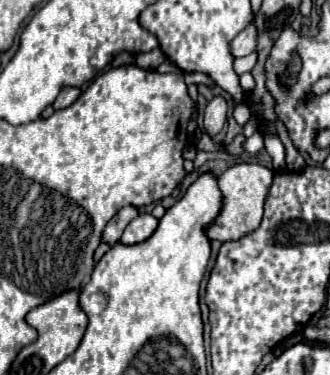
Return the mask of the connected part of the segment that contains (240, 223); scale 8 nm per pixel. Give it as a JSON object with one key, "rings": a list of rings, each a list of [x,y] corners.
{"rings":[[[236,164],[236,166],[230,166],[226,172],[222,172],[218,176],[218,188],[222,192],[222,208],[216,220],[204,228],[206,236],[210,240],[228,242],[248,234],[248,230],[256,230],[262,218],[264,198],[268,194],[268,186],[272,184],[272,178],[274,178],[274,172],[260,164]]]}

